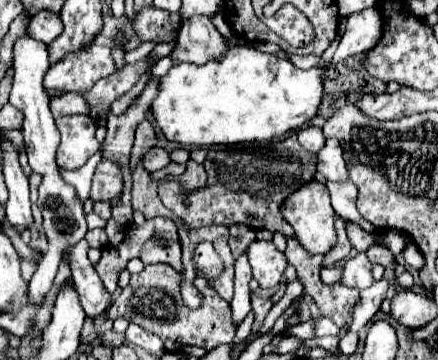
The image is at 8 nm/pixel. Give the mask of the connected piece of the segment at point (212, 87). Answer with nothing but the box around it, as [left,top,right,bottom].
[151,45,323,147]

